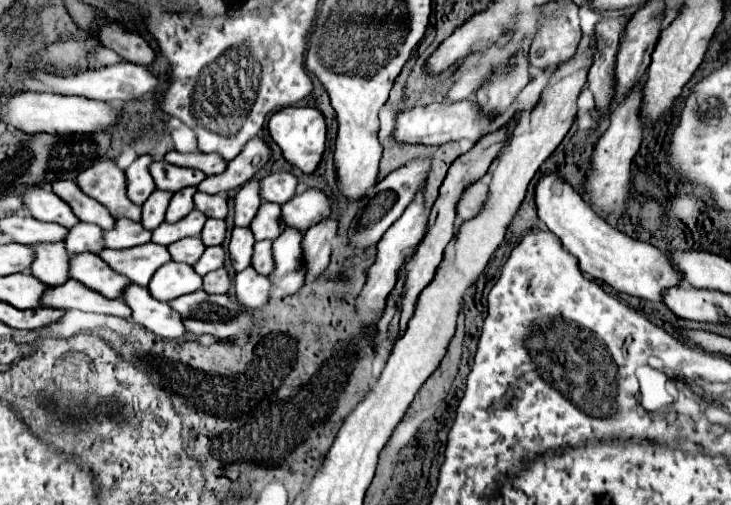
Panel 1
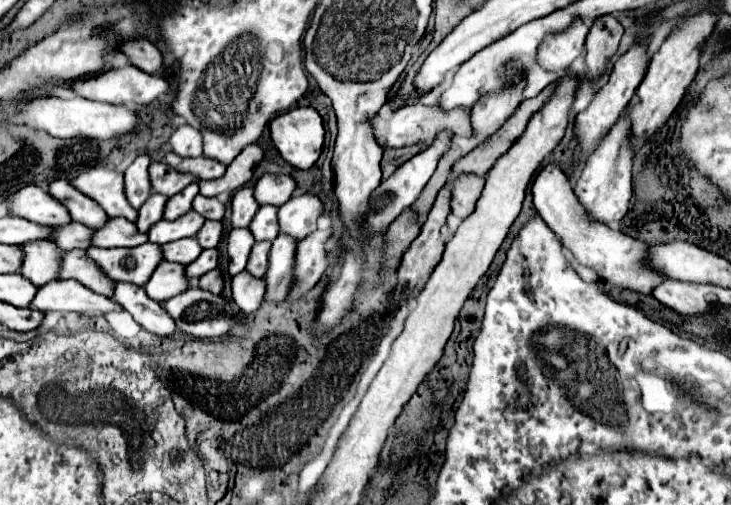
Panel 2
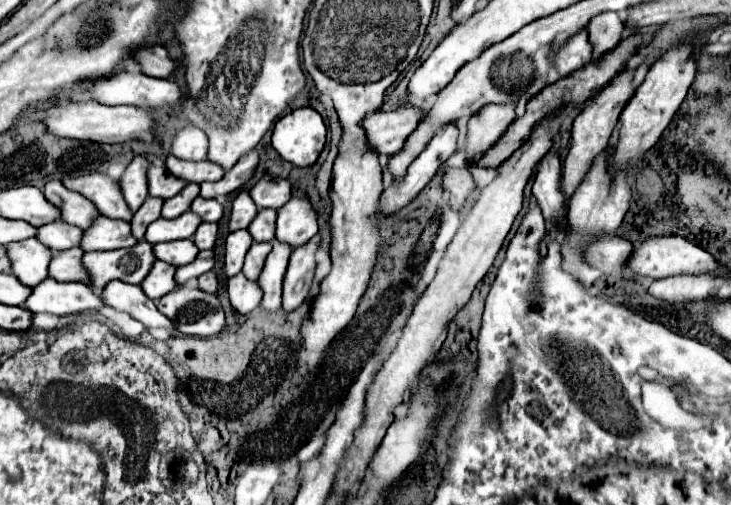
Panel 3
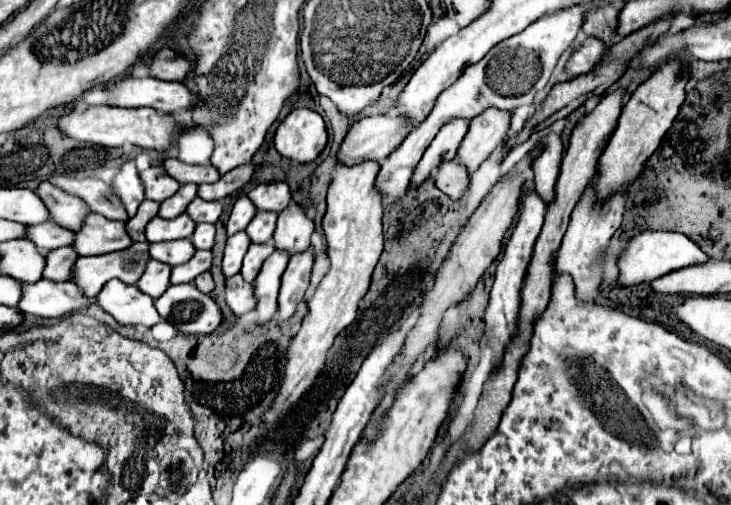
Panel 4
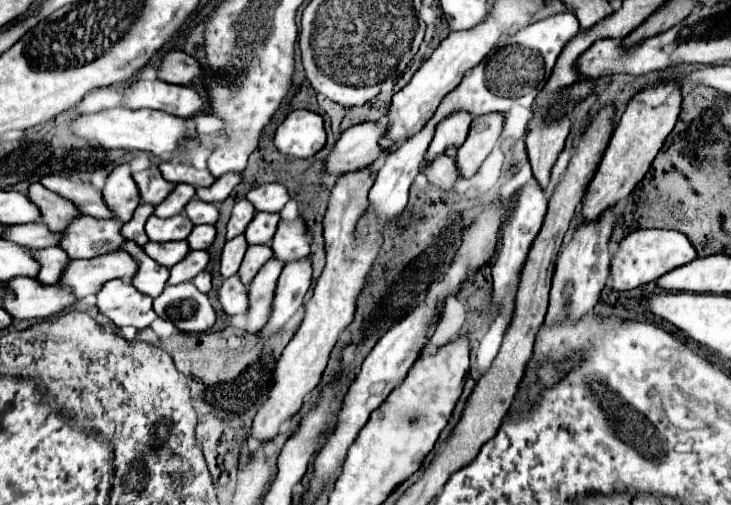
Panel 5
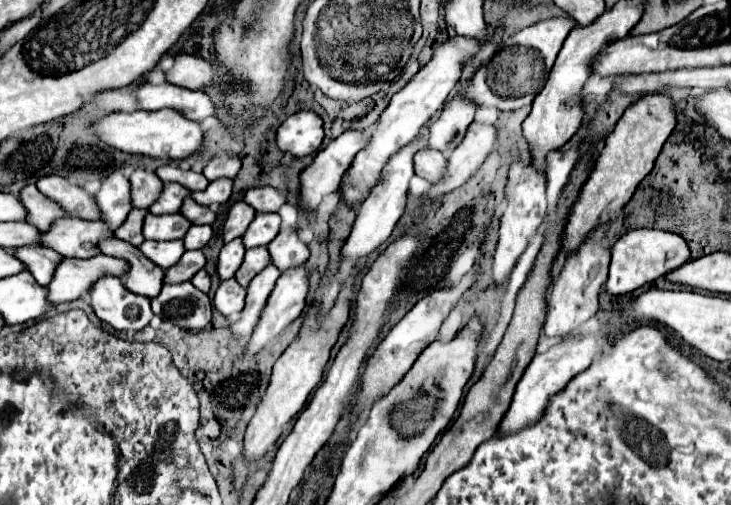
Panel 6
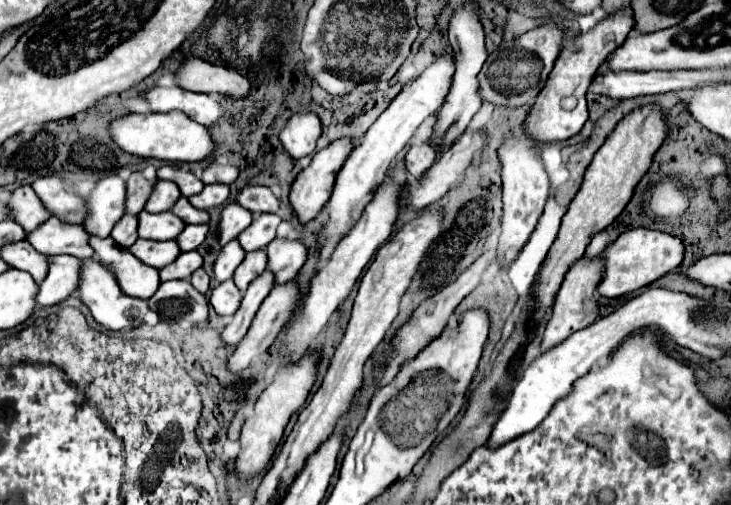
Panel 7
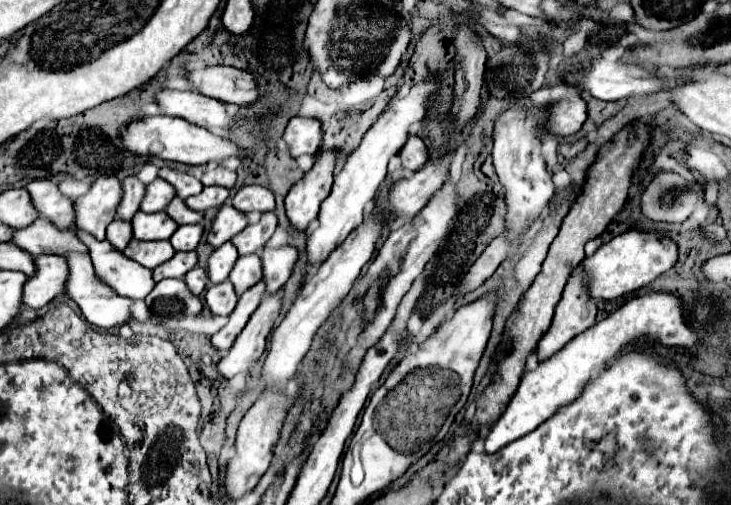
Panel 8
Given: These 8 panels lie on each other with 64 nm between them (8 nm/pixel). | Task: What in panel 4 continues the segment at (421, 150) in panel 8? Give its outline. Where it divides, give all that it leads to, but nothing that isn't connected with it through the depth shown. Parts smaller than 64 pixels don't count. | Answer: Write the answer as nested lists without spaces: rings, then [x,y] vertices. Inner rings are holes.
[[[454,162],[440,164],[434,178],[436,178],[436,186],[444,194],[448,194],[452,200],[460,200],[468,188],[468,182],[470,182],[468,170],[464,170],[464,166],[454,164]]]

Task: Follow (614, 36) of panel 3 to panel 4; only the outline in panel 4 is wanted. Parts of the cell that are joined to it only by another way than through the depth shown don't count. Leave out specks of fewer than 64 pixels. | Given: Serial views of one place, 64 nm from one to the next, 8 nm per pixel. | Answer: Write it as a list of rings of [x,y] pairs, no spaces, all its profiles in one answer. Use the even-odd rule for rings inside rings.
[[[604,4],[586,16],[582,30],[586,36],[594,36],[604,44],[610,44],[610,40],[616,34],[616,24],[618,24],[618,10],[610,4]]]

